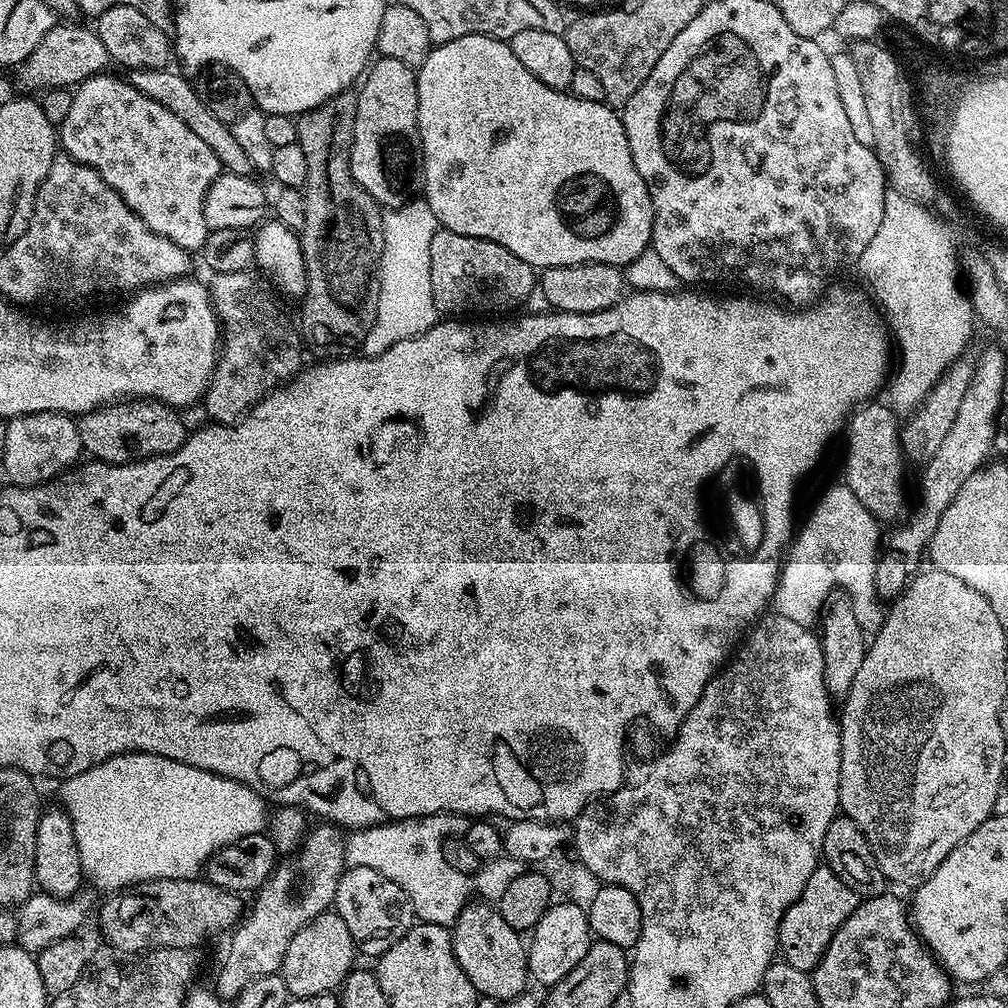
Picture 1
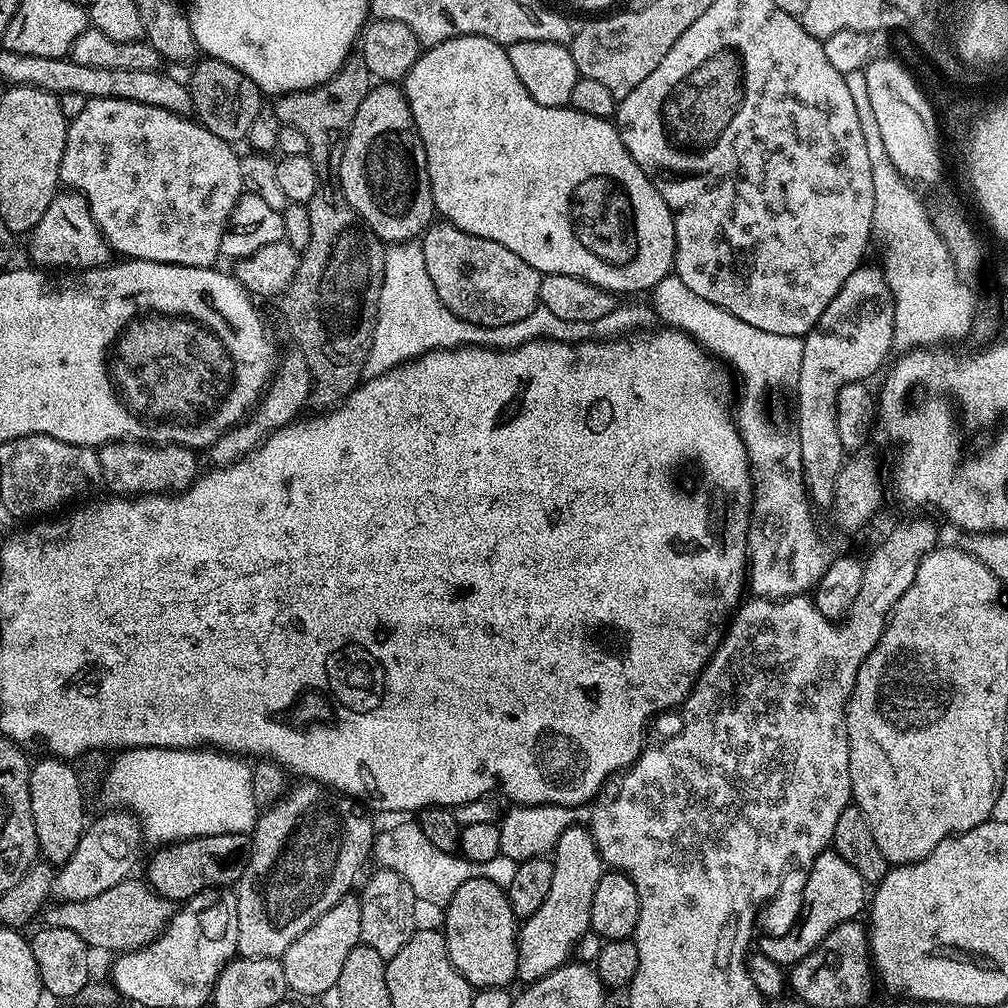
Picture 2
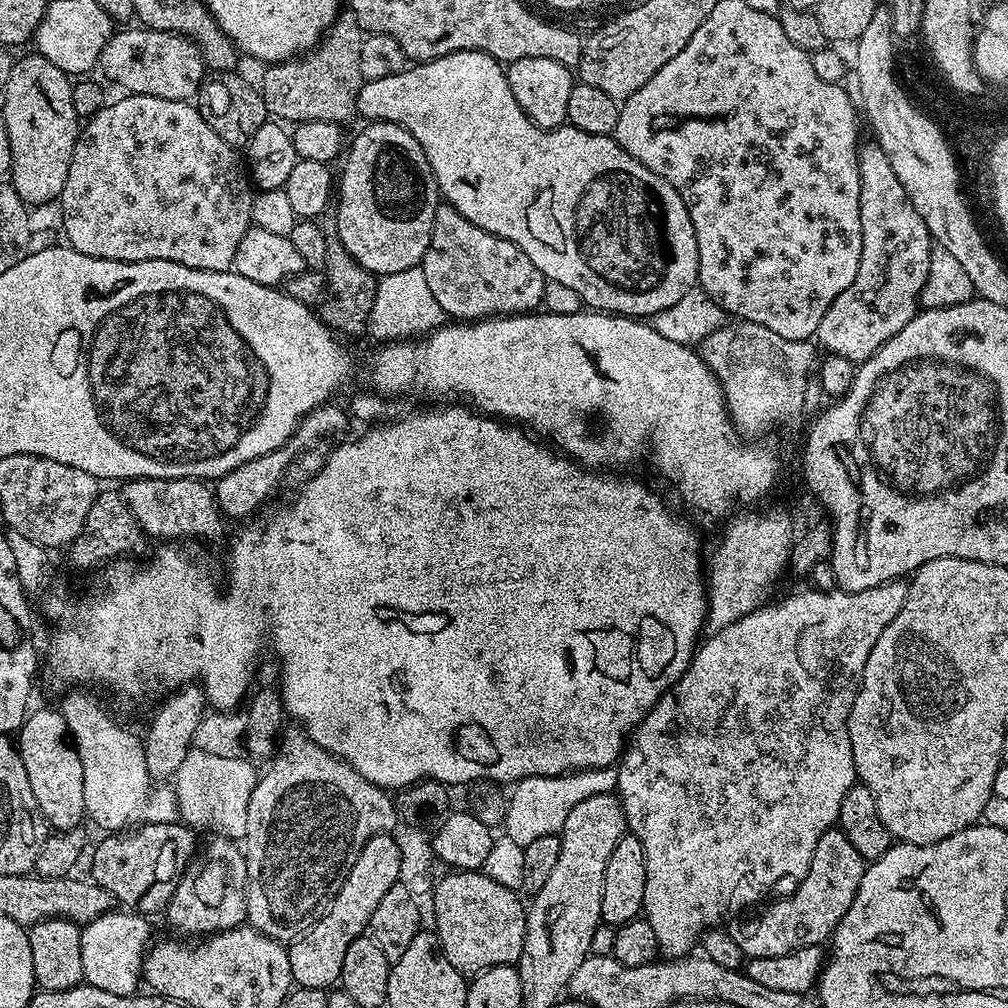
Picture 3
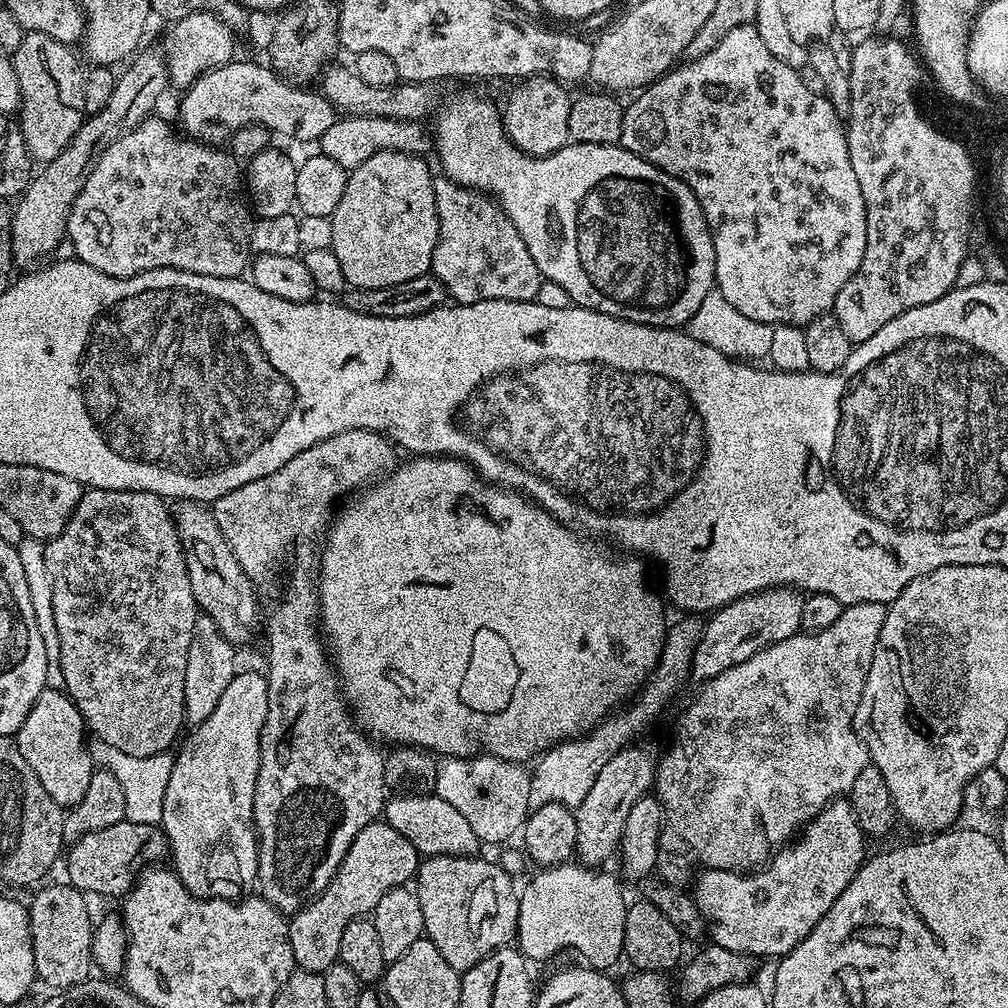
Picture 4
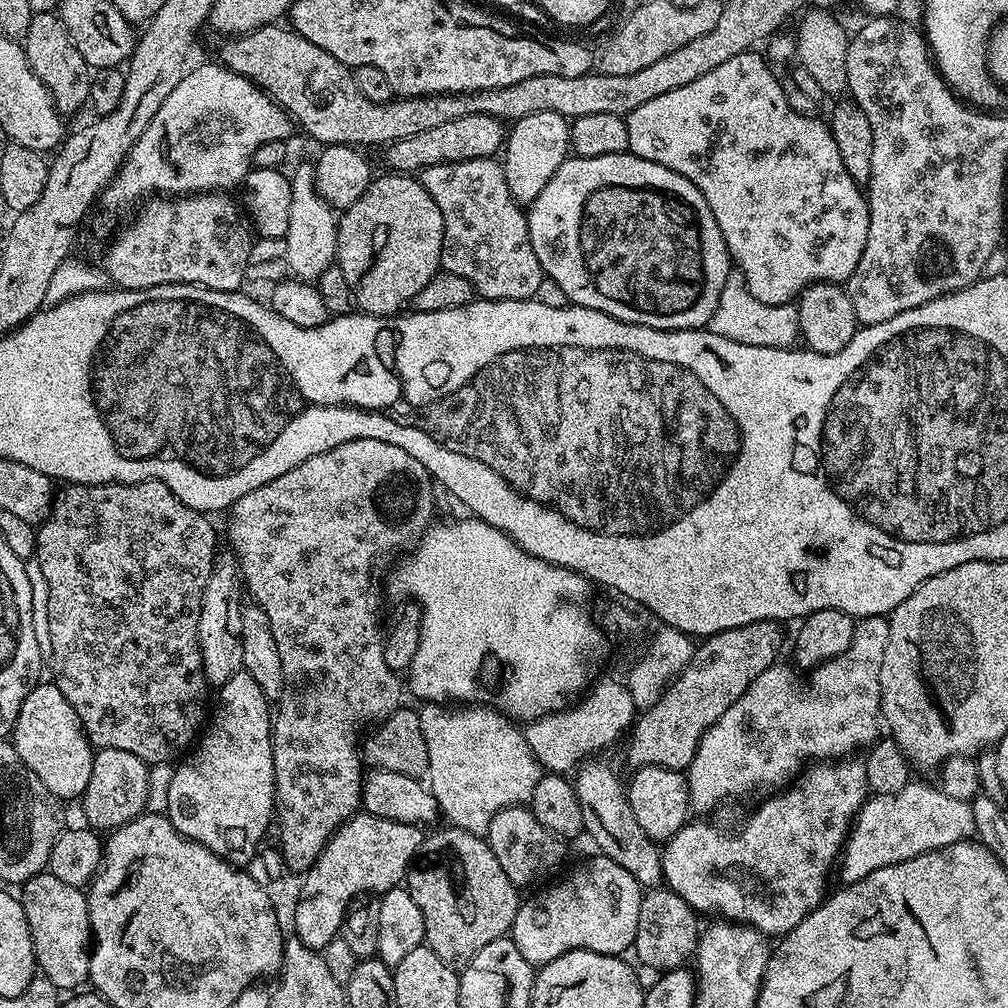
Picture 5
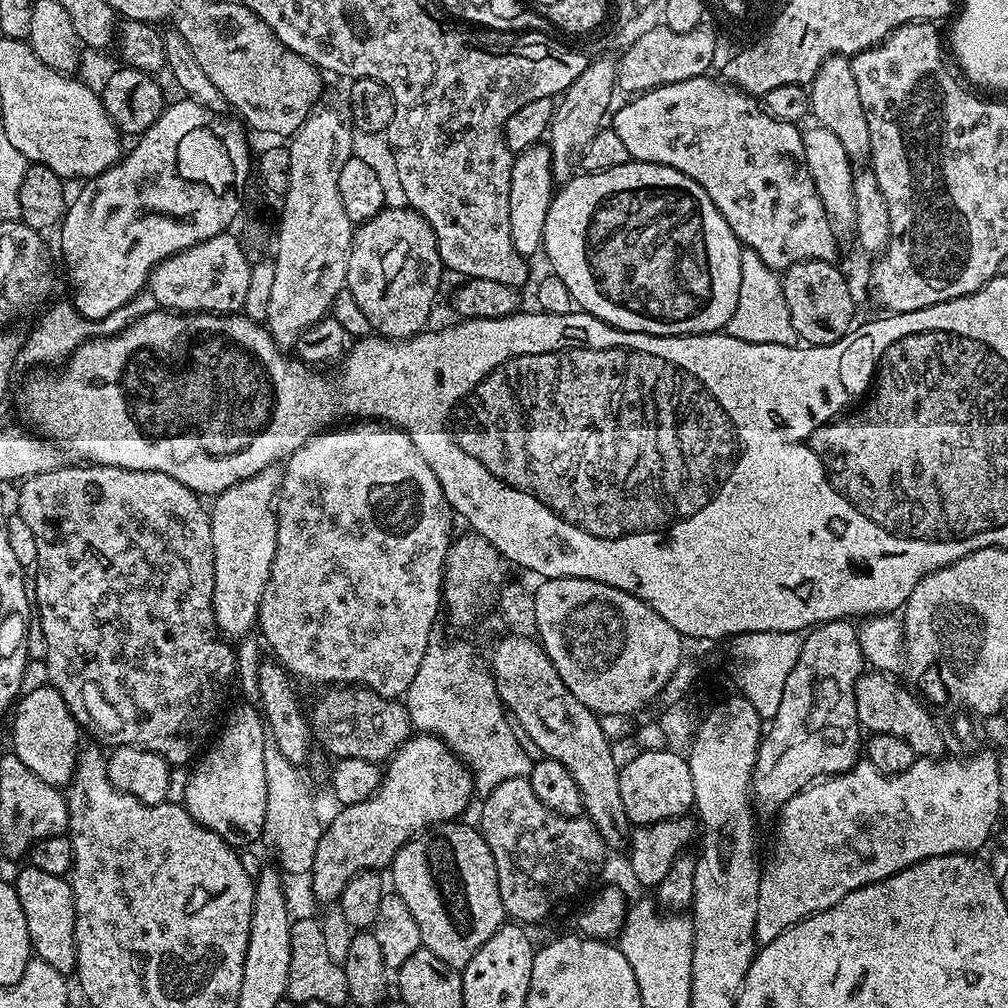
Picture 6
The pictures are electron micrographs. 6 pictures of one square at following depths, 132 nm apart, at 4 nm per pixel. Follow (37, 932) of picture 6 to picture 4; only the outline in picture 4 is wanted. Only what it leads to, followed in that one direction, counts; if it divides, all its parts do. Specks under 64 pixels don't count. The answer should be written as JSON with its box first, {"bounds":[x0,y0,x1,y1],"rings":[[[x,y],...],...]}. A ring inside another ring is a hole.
{"bounds":[27,882,94,990],"rings":[[[67,882],[61,884],[48,884],[35,889],[36,897],[32,904],[27,905],[28,925],[32,935],[32,949],[34,950],[34,966],[36,967],[36,980],[44,983],[48,990],[63,990],[78,986],[84,980],[93,975],[94,965],[92,963],[92,930],[94,919],[88,913],[88,904],[85,893],[73,888]]]}

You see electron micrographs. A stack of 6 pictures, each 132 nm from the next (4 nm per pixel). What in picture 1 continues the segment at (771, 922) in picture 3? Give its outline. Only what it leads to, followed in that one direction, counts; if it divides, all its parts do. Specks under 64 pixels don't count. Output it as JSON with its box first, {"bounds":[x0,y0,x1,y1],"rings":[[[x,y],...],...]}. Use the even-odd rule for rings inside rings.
{"bounds":[778,866,861,973],"rings":[[[817,866],[814,874],[810,874],[810,878],[806,878],[806,890],[802,890],[800,897],[786,910],[786,914],[780,920],[778,952],[783,963],[794,966],[794,970],[811,973],[812,969],[820,965],[824,951],[830,946],[838,926],[842,926],[842,922],[846,922],[846,918],[850,918],[850,914],[854,914],[854,910],[860,902],[861,897],[856,896],[854,890],[850,890],[850,886],[846,886],[846,882],[842,882],[842,878],[838,878],[838,874],[834,874],[834,870],[830,870],[827,866]]]}

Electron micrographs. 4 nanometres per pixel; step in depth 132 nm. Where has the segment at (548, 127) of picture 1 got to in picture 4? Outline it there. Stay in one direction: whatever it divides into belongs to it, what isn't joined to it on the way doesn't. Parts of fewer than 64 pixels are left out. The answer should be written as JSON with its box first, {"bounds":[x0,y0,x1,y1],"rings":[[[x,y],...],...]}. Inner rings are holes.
{"bounds":[180,59,716,330],"rings":[[[233,59],[232,63],[224,64],[220,68],[210,70],[202,74],[183,93],[180,100],[180,124],[183,135],[190,136],[194,140],[200,140],[203,144],[220,146],[231,137],[239,128],[245,128],[251,124],[261,124],[269,132],[277,137],[289,136],[292,140],[319,141],[321,134],[330,130],[338,119],[336,107],[328,101],[319,91],[307,92],[307,87],[291,88],[287,79],[276,75],[275,71],[267,63],[255,64],[252,60]],[[468,92],[465,96],[454,97],[448,105],[446,104],[435,113],[436,132],[434,128],[434,152],[436,148],[436,156],[444,167],[443,175],[464,188],[472,188],[476,192],[491,196],[500,205],[500,209],[510,218],[510,222],[514,222],[518,234],[522,234],[522,242],[526,242],[526,250],[530,250],[530,258],[534,258],[543,279],[558,282],[558,286],[562,286],[562,290],[570,294],[573,305],[581,308],[593,308],[595,312],[619,320],[629,320],[635,324],[651,324],[654,328],[676,330],[687,325],[688,320],[698,310],[698,306],[702,305],[704,297],[708,292],[713,291],[716,271],[712,231],[708,229],[708,223],[702,214],[702,206],[698,206],[698,198],[694,198],[694,194],[685,186],[683,180],[666,174],[661,168],[655,168],[650,162],[638,158],[632,152],[627,152],[619,144],[569,142],[549,156],[528,156],[514,147],[512,141],[508,139],[502,123],[501,109],[497,105],[495,108],[486,97],[475,96],[474,93]]]}

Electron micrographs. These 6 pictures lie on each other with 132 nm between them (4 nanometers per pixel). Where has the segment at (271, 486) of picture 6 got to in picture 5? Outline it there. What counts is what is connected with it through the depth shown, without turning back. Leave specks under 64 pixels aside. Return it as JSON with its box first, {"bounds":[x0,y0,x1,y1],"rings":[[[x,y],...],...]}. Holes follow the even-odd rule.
{"bounds":[198,551,244,686],"rings":[[[221,551],[213,563],[212,573],[202,598],[200,621],[198,622],[198,638],[200,639],[204,676],[212,686],[225,684],[234,673],[241,671],[244,667],[240,638],[237,629],[235,627],[232,629],[232,620],[234,624],[232,599],[236,596],[236,587],[241,587],[242,571],[237,557],[231,551],[228,552]]]}

